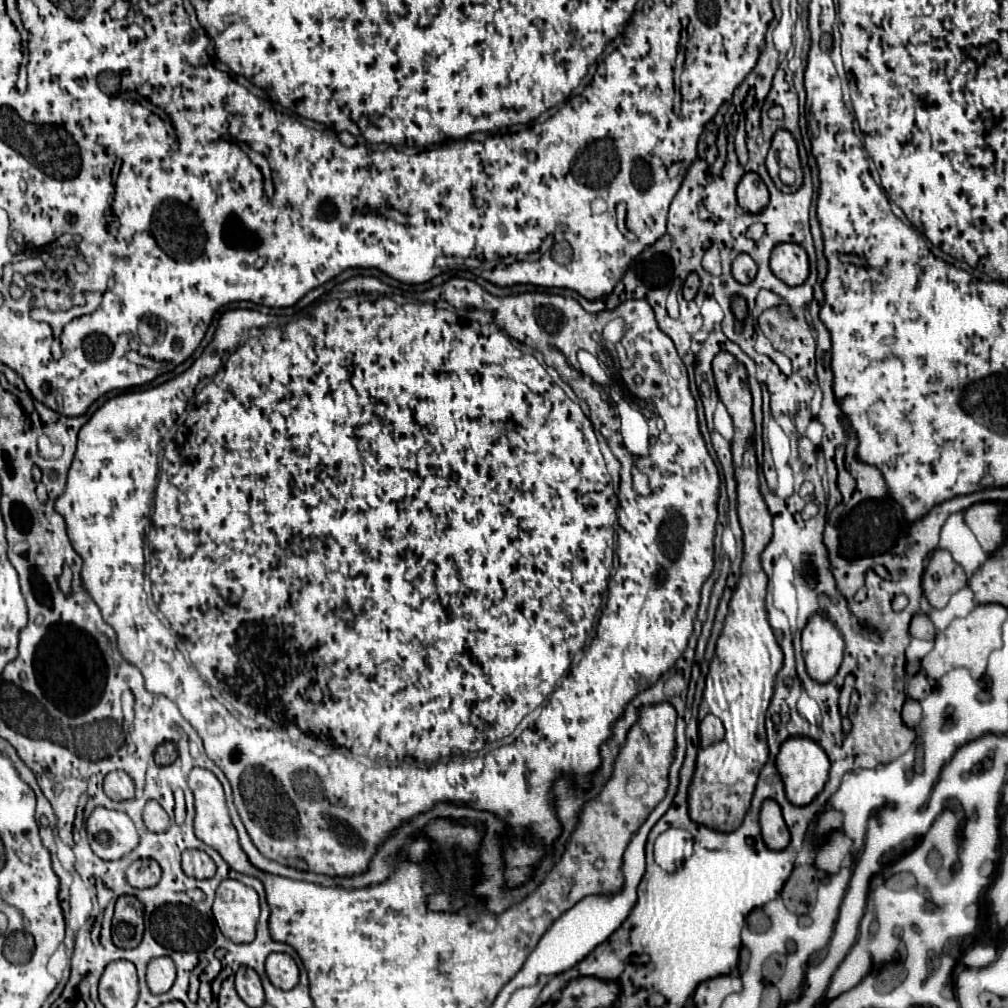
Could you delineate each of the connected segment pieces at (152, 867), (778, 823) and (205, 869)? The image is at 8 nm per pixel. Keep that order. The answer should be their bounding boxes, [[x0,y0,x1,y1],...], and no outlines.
[[127,859,161,889],[759,799,789,849],[183,849,215,879]]

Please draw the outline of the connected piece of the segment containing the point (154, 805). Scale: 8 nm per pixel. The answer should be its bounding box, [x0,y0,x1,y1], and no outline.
[143,801,171,833]

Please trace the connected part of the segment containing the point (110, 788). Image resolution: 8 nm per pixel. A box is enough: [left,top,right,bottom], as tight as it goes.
[105,771,135,801]

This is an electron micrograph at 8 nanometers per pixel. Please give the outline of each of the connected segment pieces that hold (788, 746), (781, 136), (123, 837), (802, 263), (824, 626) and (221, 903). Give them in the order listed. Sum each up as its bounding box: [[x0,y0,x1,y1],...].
[[777,737,829,805],[767,131,803,191],[87,807,139,861],[771,243,809,287],[803,613,845,681],[213,881,259,943]]

